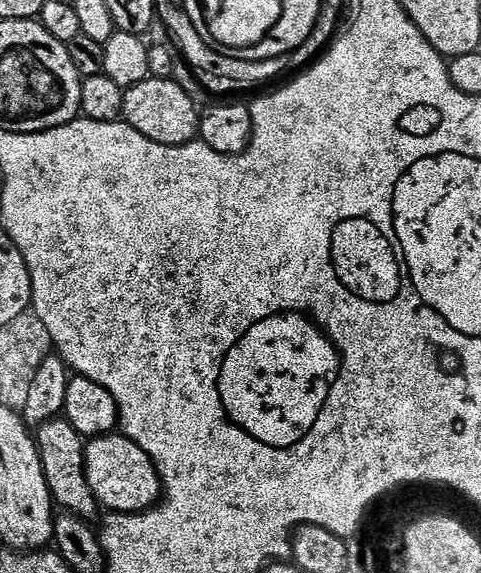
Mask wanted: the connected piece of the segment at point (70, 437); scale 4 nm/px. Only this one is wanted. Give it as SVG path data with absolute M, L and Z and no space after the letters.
M57 417L35 428L34 438L42 461L42 473L46 473L46 485L52 494L53 504L69 515L78 515L89 521L95 520L98 504L86 477L84 436L78 433L78 429L74 429L74 425L70 425L68 419Z

